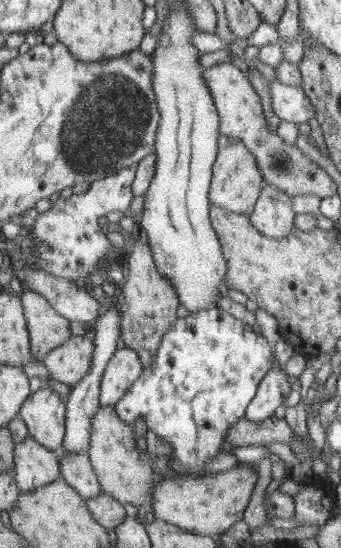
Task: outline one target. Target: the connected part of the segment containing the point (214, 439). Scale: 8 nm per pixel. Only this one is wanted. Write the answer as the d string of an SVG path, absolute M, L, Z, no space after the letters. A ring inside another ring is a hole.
M220 307L189 313L176 321L164 336L155 363L144 367L140 380L114 409L131 426L136 419L144 418L148 428L173 447L175 459L185 467L194 468L198 477L213 475L203 466L219 456L220 447L228 439L231 428L246 418L247 408L255 400L264 377L274 369L274 363L275 346L264 335L256 333L248 322Z

